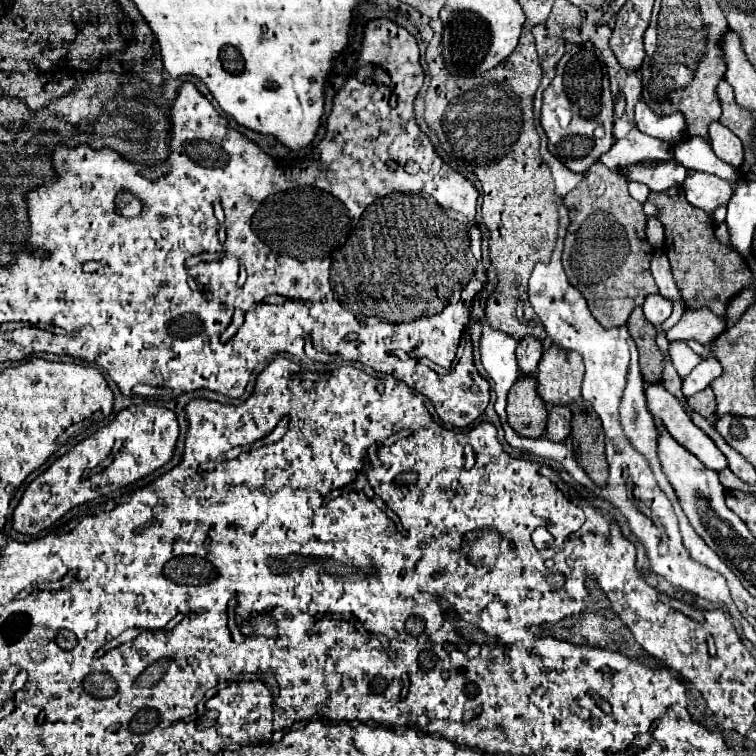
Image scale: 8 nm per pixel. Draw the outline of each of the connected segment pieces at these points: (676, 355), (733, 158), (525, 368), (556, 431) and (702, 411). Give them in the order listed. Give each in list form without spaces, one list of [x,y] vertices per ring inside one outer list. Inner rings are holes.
[[[670,342],[668,354],[680,378],[686,378],[692,372],[692,368],[700,362],[700,356],[694,354],[692,348],[686,346],[686,342]]]
[[[712,122],[710,124],[710,146],[714,150],[714,154],[732,164],[732,166],[740,166],[742,164],[742,144],[738,140],[738,136],[734,136],[726,126],[722,126],[720,122]]]
[[[522,338],[516,350],[516,358],[518,358],[518,366],[522,370],[522,374],[534,374],[540,358],[542,358],[542,342],[538,338]]]
[[[552,406],[546,422],[548,438],[552,438],[552,442],[564,442],[570,434],[570,420],[572,420],[570,406],[556,406],[556,408]]]
[[[708,386],[708,388],[702,390],[700,394],[692,396],[692,398],[688,400],[688,406],[686,406],[686,408],[698,412],[698,414],[704,416],[706,420],[712,420],[712,418],[714,418],[714,392],[712,392],[712,388]]]

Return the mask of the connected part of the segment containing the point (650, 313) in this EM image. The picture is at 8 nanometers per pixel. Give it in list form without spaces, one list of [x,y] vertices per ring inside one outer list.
[[[650,294],[642,306],[646,320],[652,322],[654,326],[660,326],[664,320],[668,320],[672,314],[672,308],[674,308],[672,300],[664,298],[662,294]]]

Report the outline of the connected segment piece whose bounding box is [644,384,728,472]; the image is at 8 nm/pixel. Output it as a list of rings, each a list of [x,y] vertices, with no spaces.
[[[648,384],[646,386],[646,406],[648,406],[648,412],[670,432],[670,436],[676,440],[676,442],[682,442],[682,446],[690,452],[690,454],[694,454],[706,468],[710,468],[710,470],[724,470],[726,466],[728,466],[728,462],[726,462],[726,456],[718,450],[718,446],[692,422],[692,418],[686,414],[686,410],[684,410],[684,404],[676,398],[676,396],[672,396],[662,384]]]

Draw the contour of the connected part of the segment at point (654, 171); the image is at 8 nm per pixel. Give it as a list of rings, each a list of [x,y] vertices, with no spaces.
[[[644,160],[626,168],[628,180],[646,184],[650,192],[664,192],[670,190],[672,186],[682,186],[686,174],[688,174],[686,168],[676,160],[666,160],[666,162]]]

